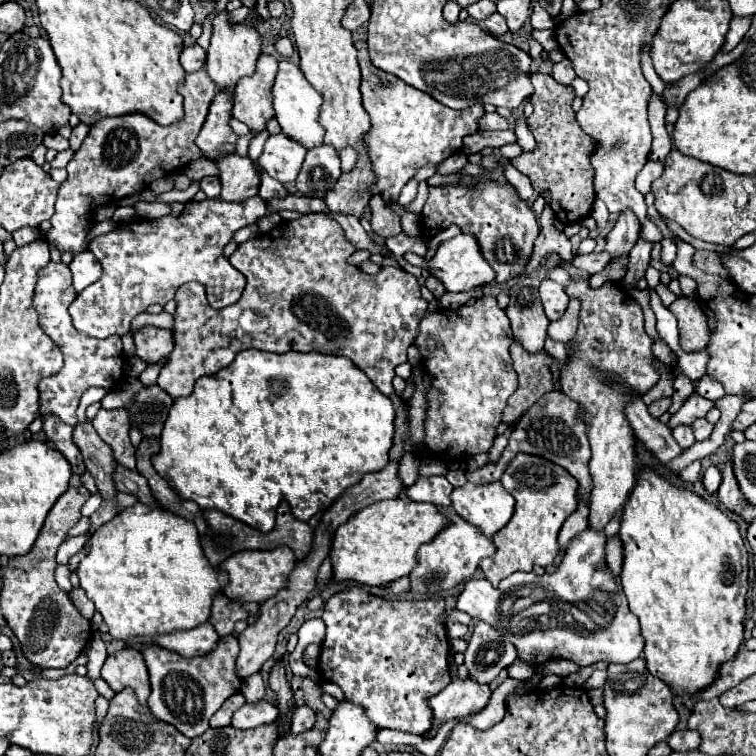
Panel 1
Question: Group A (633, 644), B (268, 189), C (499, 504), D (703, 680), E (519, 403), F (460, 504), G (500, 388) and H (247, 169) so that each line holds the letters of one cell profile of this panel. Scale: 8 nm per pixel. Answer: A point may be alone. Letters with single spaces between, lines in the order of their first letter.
A
B
C F
D
E
G
H

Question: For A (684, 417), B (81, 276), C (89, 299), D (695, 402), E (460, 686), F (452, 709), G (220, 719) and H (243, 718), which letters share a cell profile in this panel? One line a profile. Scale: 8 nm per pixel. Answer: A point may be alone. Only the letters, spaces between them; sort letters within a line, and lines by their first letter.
A D
B
C
E F
G
H

